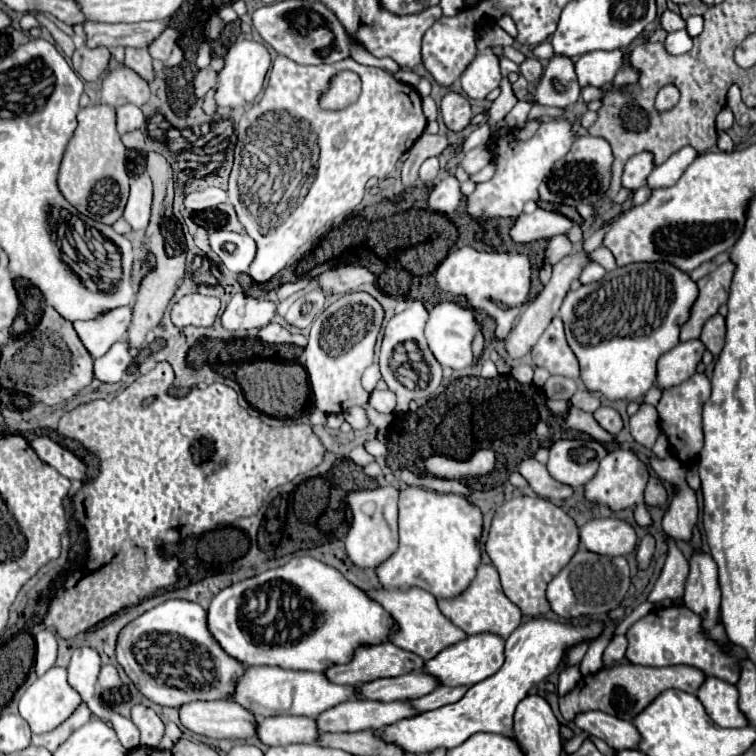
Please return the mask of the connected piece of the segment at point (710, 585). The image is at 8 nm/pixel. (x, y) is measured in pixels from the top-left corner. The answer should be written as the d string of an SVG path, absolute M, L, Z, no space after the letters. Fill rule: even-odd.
M695 554L689 562L691 572L685 582L685 596L683 604L697 612L699 616L705 616L705 628L709 628L709 636L715 640L727 642L727 636L723 632L723 626L719 620L719 602L721 602L721 588L717 578L717 564L709 554Z

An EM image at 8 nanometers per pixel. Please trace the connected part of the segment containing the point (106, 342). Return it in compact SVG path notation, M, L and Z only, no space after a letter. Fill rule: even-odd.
M117 308L97 320L73 324L79 340L93 358L101 358L115 344L125 340L131 324L131 308Z

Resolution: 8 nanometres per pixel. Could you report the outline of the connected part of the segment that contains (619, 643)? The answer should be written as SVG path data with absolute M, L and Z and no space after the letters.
M613 636L603 654L605 666L611 666L613 662L621 660L625 656L625 650L627 650L627 636Z

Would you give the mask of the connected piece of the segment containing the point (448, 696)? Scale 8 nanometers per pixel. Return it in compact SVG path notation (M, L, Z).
M437 686L433 692L421 696L421 698L415 698L415 700L409 700L409 704L413 708L417 708L419 712L425 712L425 710L433 710L433 708L439 708L439 706L445 706L445 704L451 704L453 700L459 700L463 694L465 694L465 686L457 686L457 688L449 688L449 686Z

